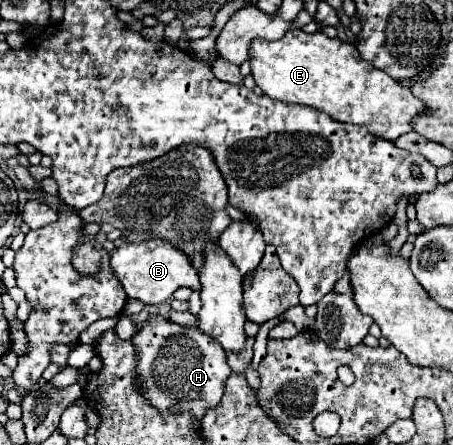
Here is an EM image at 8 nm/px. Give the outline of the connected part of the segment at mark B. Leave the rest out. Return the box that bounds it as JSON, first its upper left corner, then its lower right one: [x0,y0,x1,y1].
[111,238,201,304]

